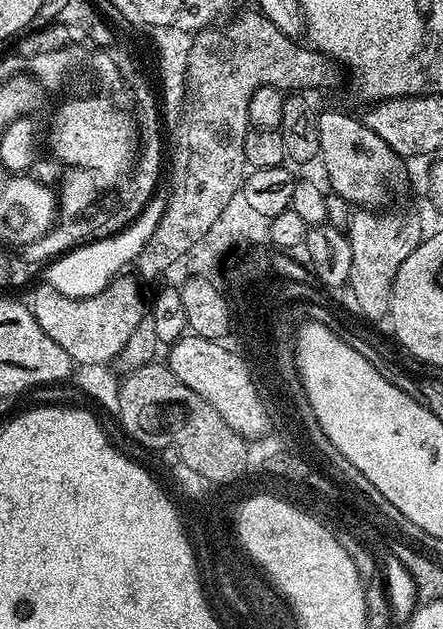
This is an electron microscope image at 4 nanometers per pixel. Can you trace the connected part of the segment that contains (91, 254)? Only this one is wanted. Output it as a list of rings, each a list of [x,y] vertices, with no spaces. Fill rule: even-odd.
[[[163,193],[151,197],[142,209],[141,215],[131,220],[126,228],[107,238],[82,244],[52,260],[44,268],[46,269],[44,282],[63,295],[69,295],[70,298],[95,297],[124,270],[121,268],[130,262],[132,264],[138,258],[141,248],[149,241],[153,231],[157,229],[160,216],[163,214],[163,203]]]

